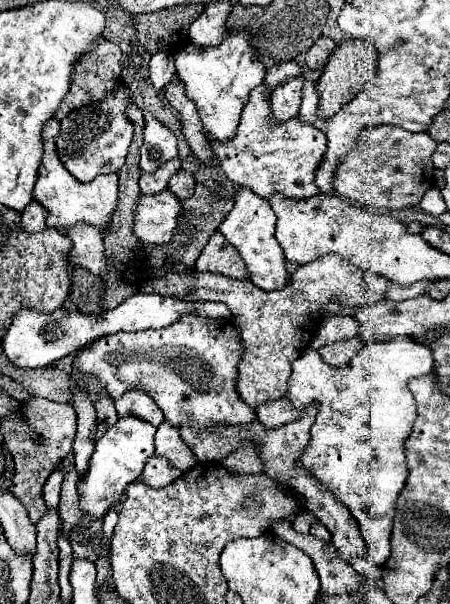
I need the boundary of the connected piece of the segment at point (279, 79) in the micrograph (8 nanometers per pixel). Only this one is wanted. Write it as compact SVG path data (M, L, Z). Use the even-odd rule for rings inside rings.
M290 61L290 63L282 63L282 65L278 65L278 67L274 67L272 71L268 71L266 73L266 79L264 79L264 83L266 83L266 87L270 89L270 93L276 89L276 87L280 87L282 83L286 83L288 79L292 79L292 77L298 77L302 73L302 69L298 67L298 63L296 61Z

